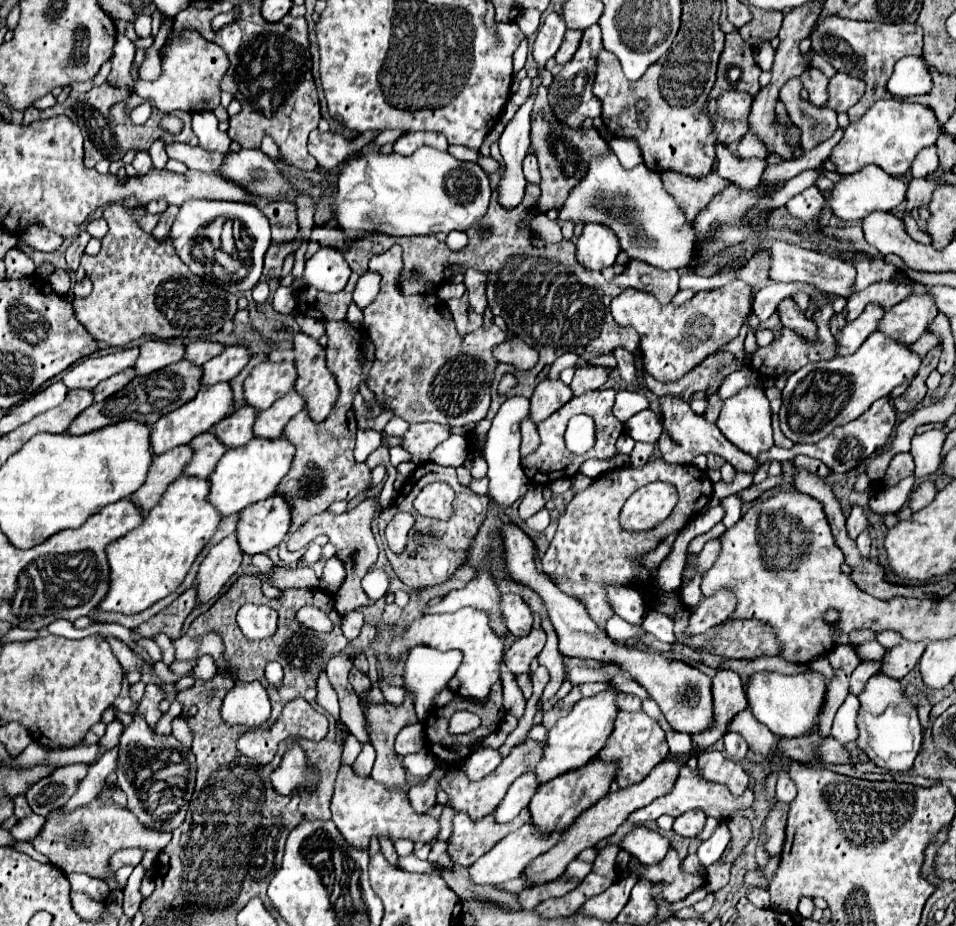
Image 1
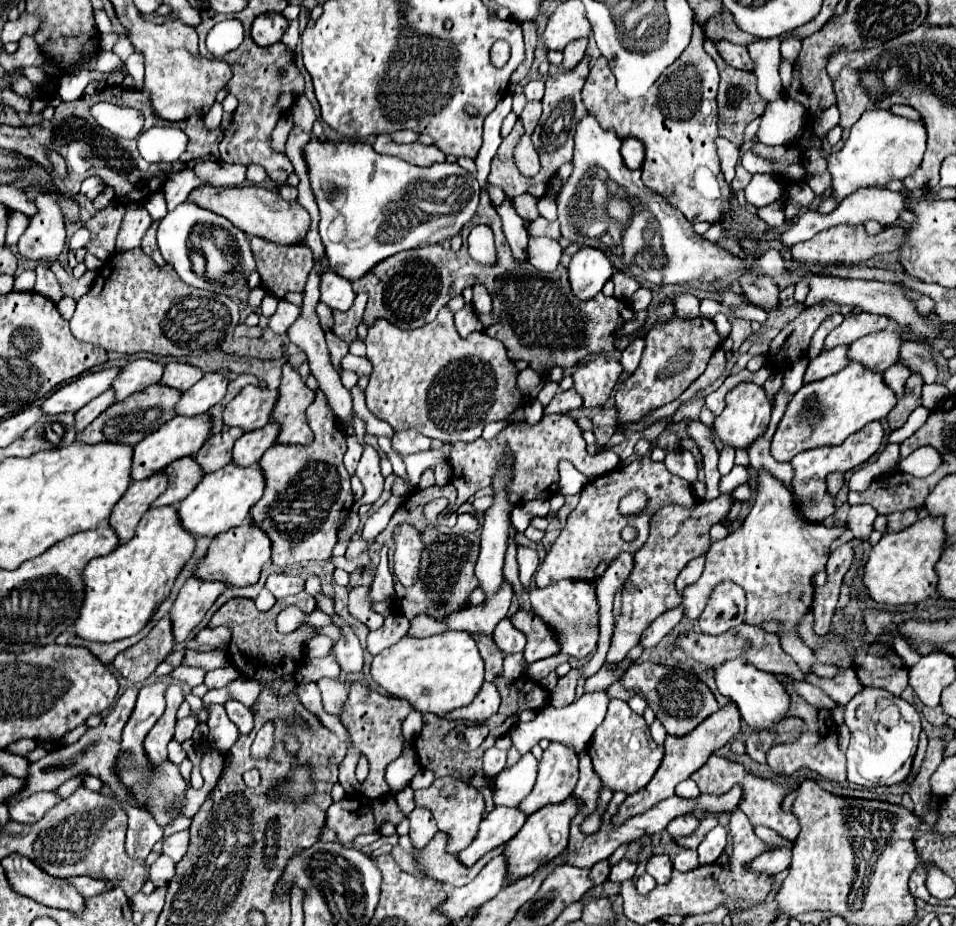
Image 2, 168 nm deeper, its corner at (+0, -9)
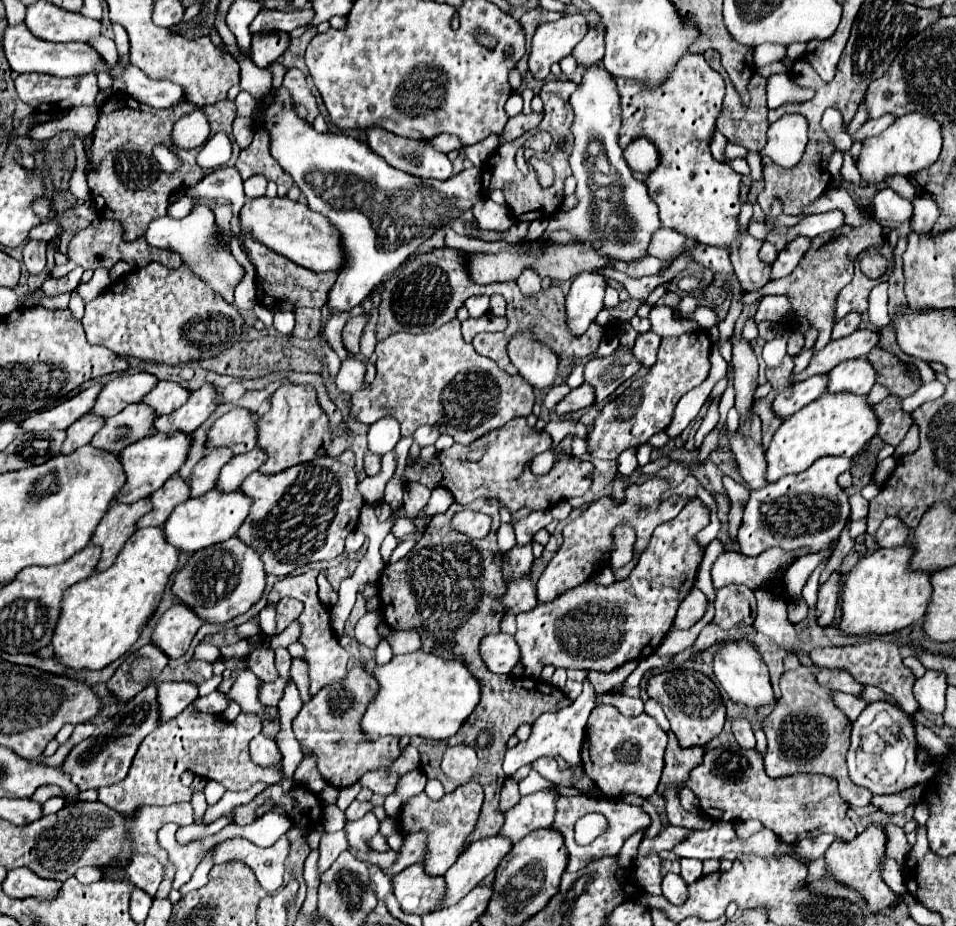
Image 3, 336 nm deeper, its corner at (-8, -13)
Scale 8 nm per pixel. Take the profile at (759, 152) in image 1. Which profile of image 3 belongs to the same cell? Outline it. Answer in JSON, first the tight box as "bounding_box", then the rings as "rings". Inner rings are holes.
{"bounding_box":[648,227,686,259],"rings":[[[660,227],[648,245],[648,253],[658,257],[658,259],[670,259],[682,245],[686,243],[686,237],[680,233],[674,233],[672,229]]]}

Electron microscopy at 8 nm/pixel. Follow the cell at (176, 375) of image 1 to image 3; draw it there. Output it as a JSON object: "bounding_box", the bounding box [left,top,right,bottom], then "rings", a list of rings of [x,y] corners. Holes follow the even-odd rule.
{"bounding_box":[90,403,156,455],"rings":[[[134,403],[118,415],[104,419],[104,425],[94,435],[90,445],[116,455],[120,449],[152,433],[156,433],[152,409],[148,409],[148,405],[144,403]]]}

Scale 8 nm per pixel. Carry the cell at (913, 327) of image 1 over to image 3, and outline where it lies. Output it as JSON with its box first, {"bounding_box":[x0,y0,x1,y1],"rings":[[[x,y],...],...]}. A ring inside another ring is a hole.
{"bounding_box":[826,359,876,395],"rings":[[[852,359],[840,363],[828,373],[826,393],[856,393],[866,395],[876,379],[874,367],[864,359]]]}

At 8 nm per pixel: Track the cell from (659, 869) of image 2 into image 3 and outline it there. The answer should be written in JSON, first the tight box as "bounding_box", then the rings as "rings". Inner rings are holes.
{"bounding_box":[662,873,688,905],"rings":[[[668,873],[662,879],[662,891],[664,891],[662,895],[668,897],[668,901],[672,901],[676,905],[682,905],[688,899],[688,887],[686,887],[684,879],[674,873]]]}

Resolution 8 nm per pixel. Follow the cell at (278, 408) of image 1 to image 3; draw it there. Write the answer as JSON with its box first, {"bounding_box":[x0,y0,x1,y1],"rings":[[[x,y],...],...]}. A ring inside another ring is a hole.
{"bounding_box":[216,449,266,493],"rings":[[[252,449],[250,453],[232,457],[220,471],[220,477],[216,479],[216,489],[224,493],[232,493],[240,487],[244,477],[248,477],[252,471],[256,471],[266,461],[266,453],[262,449]]]}

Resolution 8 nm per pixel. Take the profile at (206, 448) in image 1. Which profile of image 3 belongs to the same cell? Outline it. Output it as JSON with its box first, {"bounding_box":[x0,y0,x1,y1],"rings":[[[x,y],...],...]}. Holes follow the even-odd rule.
{"bounding_box":[136,475,188,529],"rings":[[[178,475],[170,477],[156,493],[150,495],[154,511],[140,517],[140,521],[136,523],[136,529],[160,527],[168,519],[168,513],[172,513],[172,509],[178,503],[184,503],[186,499],[188,499],[188,483],[182,481]]]}

